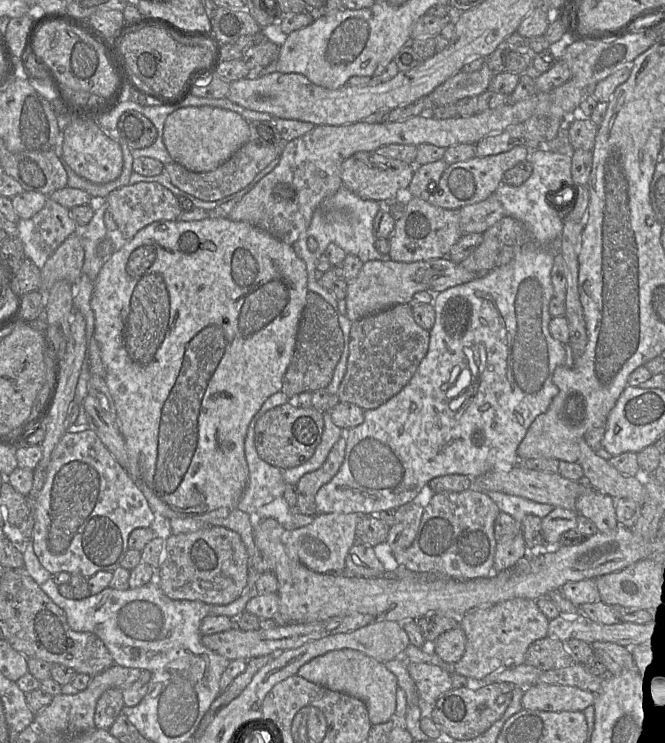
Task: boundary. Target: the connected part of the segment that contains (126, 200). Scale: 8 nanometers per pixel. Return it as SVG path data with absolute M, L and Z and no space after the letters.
M137 182L111 191L106 197L108 211L112 214L122 237L129 241L147 225L160 220L177 220L182 208L177 197L158 182Z

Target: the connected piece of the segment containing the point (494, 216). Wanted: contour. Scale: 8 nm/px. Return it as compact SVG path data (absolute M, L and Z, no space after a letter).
M494 196L459 209L462 234L484 233L504 216L501 202Z

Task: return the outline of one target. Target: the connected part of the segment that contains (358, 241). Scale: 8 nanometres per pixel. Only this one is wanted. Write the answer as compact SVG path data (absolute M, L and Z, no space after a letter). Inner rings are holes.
M343 185L333 196L325 199L318 209L313 213L313 217L308 229L303 232L299 239L292 245L295 253L306 264L308 273L308 290L321 295L335 310L335 305L331 303L329 295L333 295L329 290L323 288L315 279L317 259L324 253L329 244L336 244L347 254L357 256L363 263L373 260L383 260L386 256L379 253L375 248L376 236L374 234L373 223L380 210L388 212L388 203L392 201L376 201L362 199ZM309 237L314 237L318 247L315 251L310 251L307 247Z

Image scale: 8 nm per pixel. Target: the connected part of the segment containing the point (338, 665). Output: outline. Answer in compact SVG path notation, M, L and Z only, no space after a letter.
M350 648L331 650L302 665L297 675L330 690L361 699L367 706L370 722L380 724L394 717L398 681L384 663Z

